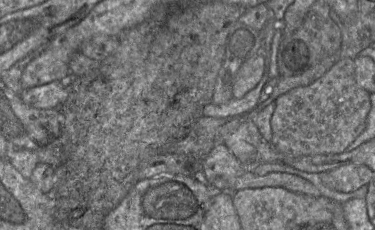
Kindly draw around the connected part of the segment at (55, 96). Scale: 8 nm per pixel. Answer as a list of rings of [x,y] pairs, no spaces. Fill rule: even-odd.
[[[53,81],[25,89],[20,94],[25,104],[38,109],[59,109],[67,96],[67,81]]]

